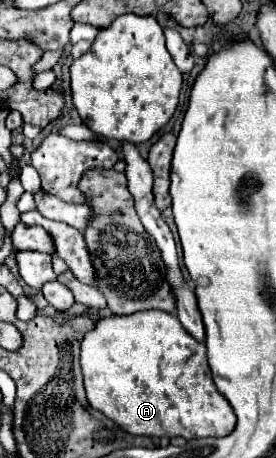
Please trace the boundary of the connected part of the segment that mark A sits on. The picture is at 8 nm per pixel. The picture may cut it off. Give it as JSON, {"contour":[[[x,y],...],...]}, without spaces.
{"contour":[[[149,310],[129,316],[101,318],[81,342],[81,368],[89,404],[133,436],[181,436],[193,440],[205,436],[227,436],[235,428],[235,412],[211,380],[205,344],[193,340],[175,314]]]}

